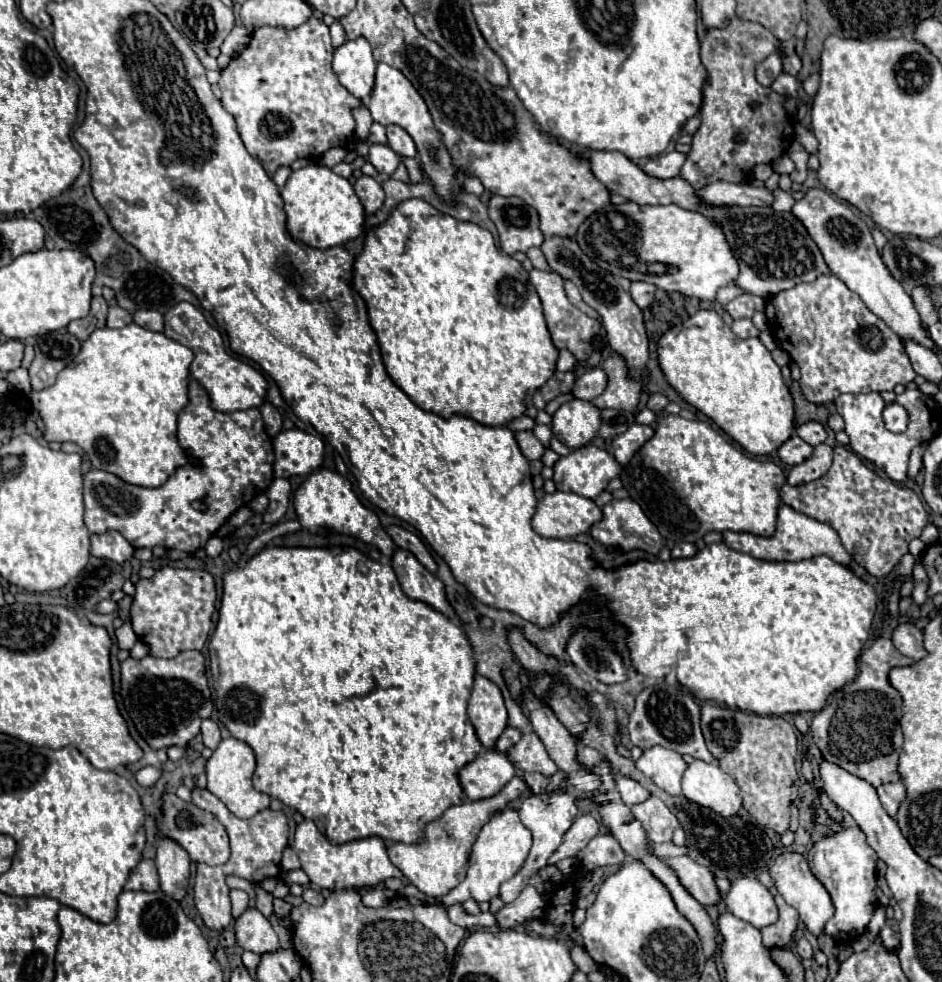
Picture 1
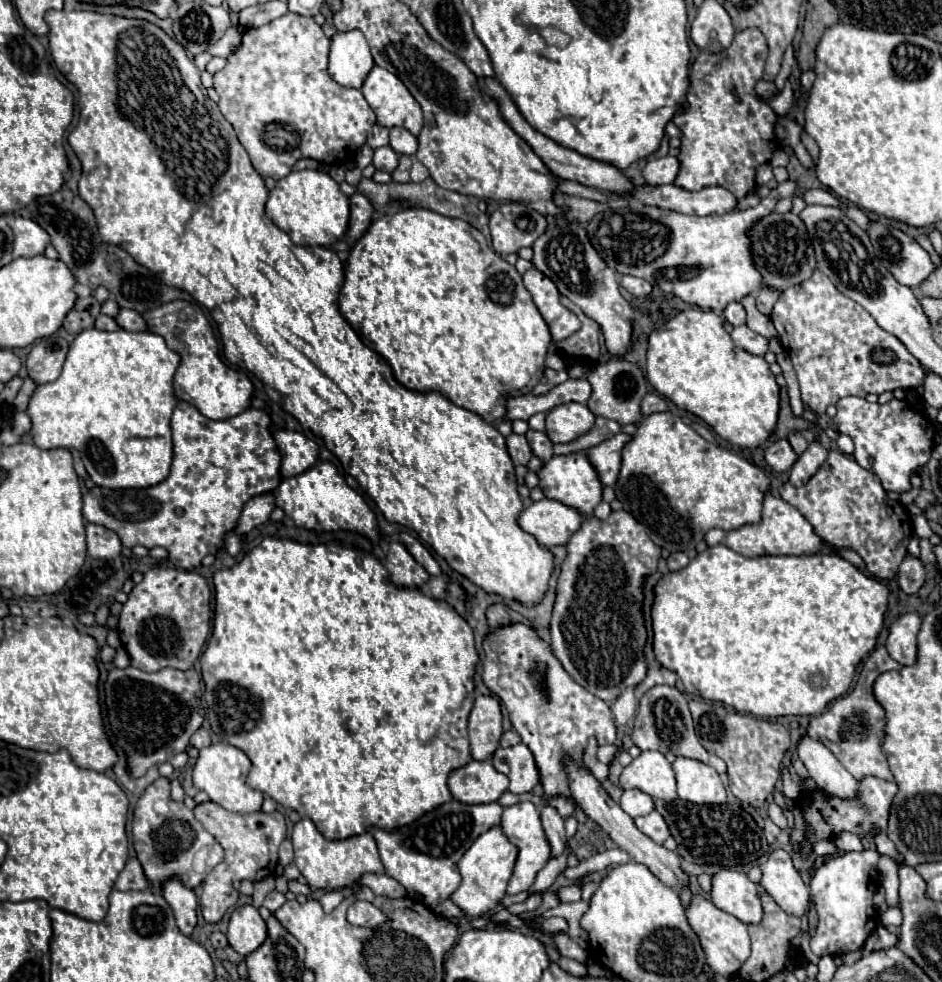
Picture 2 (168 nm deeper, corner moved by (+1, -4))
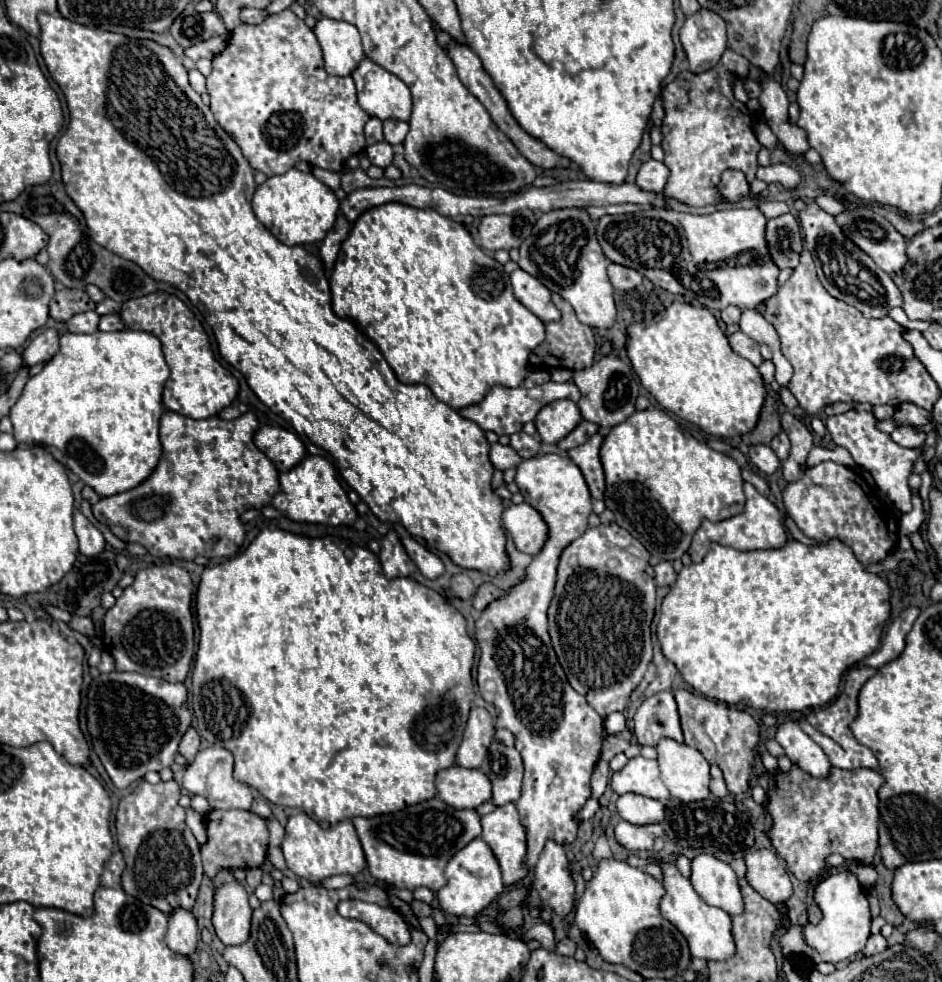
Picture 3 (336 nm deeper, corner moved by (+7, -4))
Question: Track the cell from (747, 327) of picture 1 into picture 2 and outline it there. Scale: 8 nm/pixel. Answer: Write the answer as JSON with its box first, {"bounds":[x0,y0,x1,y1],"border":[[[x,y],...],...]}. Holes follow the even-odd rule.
{"bounds":[731,325,769,355],"border":[[[741,325],[741,327],[735,327],[733,333],[731,333],[733,341],[737,347],[745,349],[747,353],[753,353],[753,355],[765,355],[769,345],[767,345],[767,339],[757,335],[755,331],[751,331],[747,325]]]}

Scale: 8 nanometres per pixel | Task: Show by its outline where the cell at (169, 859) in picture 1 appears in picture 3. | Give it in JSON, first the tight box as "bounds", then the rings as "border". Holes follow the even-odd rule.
{"bounds":[165,907,199,955],"border":[[[177,907],[169,913],[169,929],[165,935],[167,945],[181,955],[191,955],[197,947],[199,939],[199,929],[197,929],[197,919],[191,911]]]}

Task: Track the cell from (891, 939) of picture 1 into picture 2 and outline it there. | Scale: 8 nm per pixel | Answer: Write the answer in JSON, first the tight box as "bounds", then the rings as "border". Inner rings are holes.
{"bounds":[863,925,897,953],"border":[[[879,925],[865,941],[863,951],[871,953],[880,949],[887,949],[887,947],[895,947],[895,945],[897,945],[897,935],[889,933],[883,925]]]}

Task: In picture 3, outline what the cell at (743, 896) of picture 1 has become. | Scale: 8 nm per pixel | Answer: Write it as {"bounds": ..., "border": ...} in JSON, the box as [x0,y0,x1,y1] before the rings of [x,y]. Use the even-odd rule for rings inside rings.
{"bounds":[691,855,745,915],"border":[[[697,855],[691,861],[691,883],[699,897],[729,915],[741,915],[745,909],[735,871],[713,855]]]}

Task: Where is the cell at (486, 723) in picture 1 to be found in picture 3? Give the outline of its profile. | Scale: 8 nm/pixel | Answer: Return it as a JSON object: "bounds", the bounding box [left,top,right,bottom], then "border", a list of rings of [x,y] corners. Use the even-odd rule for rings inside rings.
{"bounds":[457,707,493,767],"border":[[[471,707],[467,727],[463,731],[463,741],[457,751],[457,765],[461,767],[479,767],[487,755],[487,749],[493,741],[493,717],[483,707]]]}

